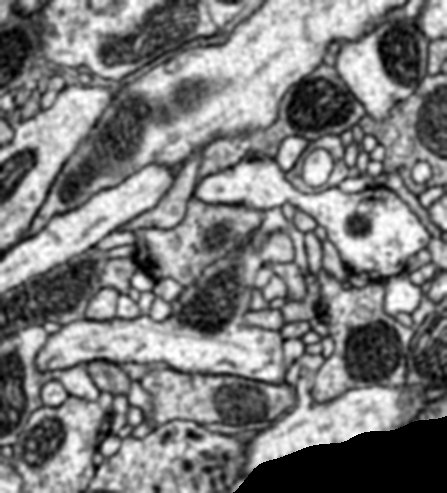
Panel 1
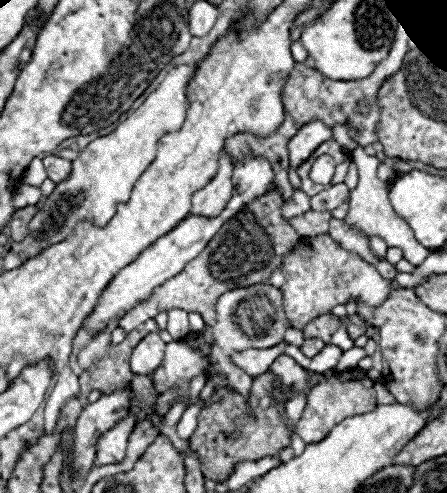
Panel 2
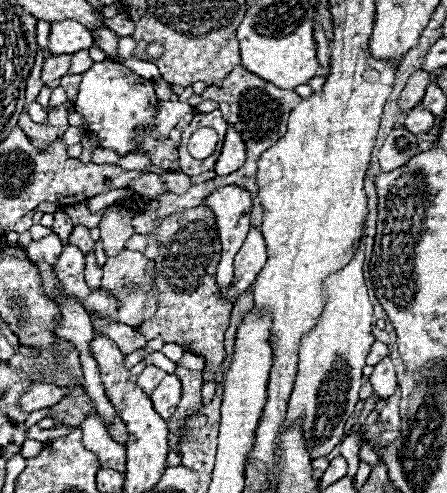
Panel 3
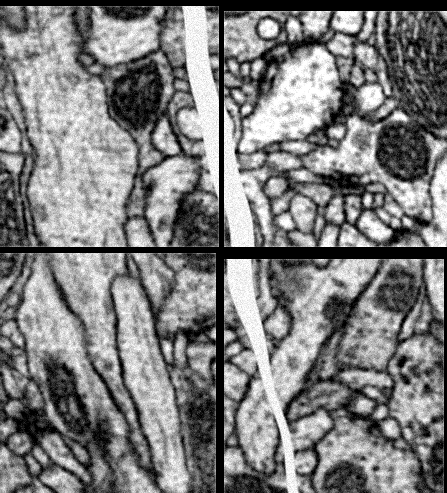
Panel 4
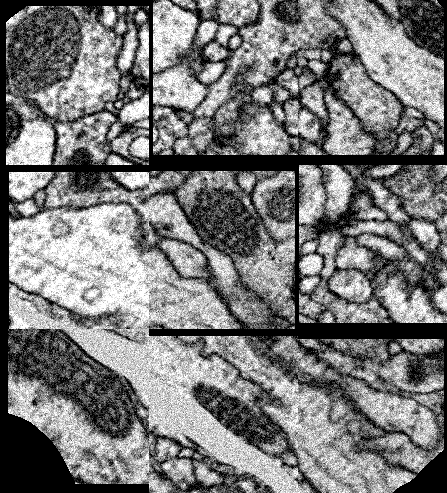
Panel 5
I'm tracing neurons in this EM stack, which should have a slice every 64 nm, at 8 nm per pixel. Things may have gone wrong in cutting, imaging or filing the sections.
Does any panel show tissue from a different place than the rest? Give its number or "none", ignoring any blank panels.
none

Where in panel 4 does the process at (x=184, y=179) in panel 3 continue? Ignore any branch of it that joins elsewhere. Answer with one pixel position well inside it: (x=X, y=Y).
(x=258, y=159)

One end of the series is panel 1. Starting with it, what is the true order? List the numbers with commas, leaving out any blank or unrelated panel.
1, 4, 3, 5, 2

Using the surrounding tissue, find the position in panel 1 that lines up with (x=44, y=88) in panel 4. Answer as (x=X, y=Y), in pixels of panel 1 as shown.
(x=286, y=17)

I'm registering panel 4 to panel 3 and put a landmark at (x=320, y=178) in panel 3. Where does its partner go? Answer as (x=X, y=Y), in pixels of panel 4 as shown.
(x=76, y=158)

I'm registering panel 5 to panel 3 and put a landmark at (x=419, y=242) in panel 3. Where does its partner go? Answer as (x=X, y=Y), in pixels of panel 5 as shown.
(x=63, y=392)

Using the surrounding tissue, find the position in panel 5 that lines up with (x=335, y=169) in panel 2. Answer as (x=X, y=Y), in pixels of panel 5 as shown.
(x=143, y=138)

